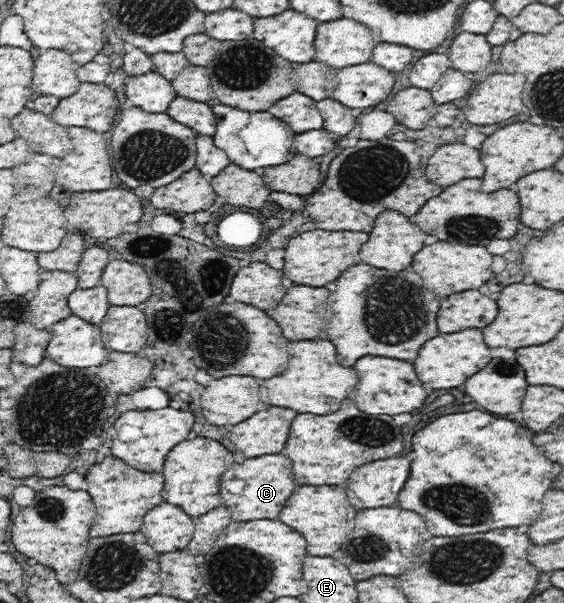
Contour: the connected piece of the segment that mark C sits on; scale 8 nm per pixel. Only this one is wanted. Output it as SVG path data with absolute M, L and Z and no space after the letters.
M264 454L257 458L247 458L241 464L233 464L221 478L221 494L231 510L233 522L247 522L250 520L278 518L279 513L287 504L293 490L292 462L283 454Z

